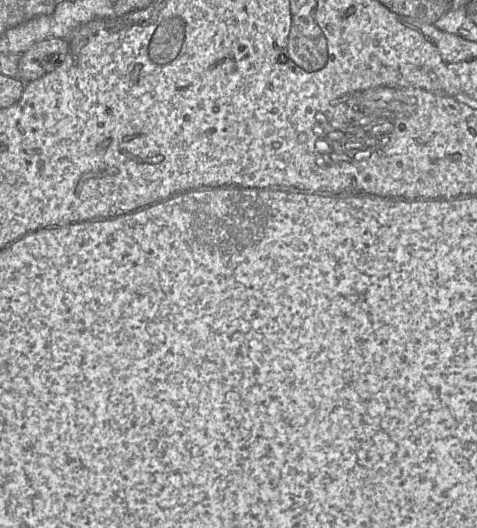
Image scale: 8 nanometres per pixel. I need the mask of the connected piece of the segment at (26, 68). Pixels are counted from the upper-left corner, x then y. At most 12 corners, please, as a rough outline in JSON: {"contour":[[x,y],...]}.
{"contour":[[48,38],[21,54],[18,78],[40,79],[62,62],[68,40]]}

